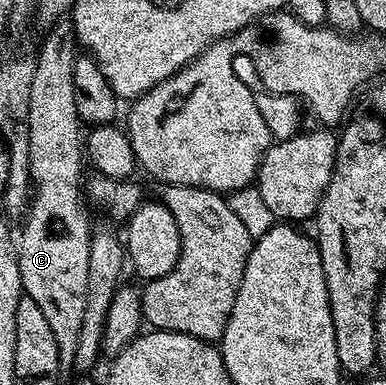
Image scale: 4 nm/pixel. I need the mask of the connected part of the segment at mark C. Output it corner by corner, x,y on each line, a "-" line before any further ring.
58,20
44,31
45,39
41,42
41,51
35,54
33,64
33,75
31,76
31,96
29,97
29,176
31,179
31,201
27,207
27,213
24,215
25,227
22,228
21,234
16,239
17,259
19,260
19,276
21,277
21,289
24,297
35,300
39,304
39,309
47,320
52,334
55,335
55,344
59,344
62,363
69,364
73,361
75,344
79,341
79,327
83,325
83,308
87,304
87,276
89,275
89,249
91,248
91,225
89,226
89,214
85,211
87,207
87,198
83,193
83,178
81,182
81,162
83,166
83,123
79,112
75,108
75,60
79,53
79,43
77,33
73,31
72,21

